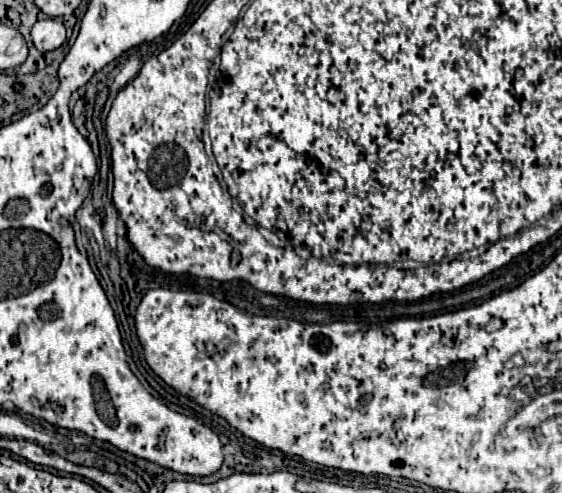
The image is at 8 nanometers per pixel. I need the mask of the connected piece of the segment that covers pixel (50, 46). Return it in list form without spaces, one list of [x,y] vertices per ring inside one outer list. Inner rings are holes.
[[[61,19],[37,21],[31,27],[31,39],[39,51],[53,51],[65,41],[65,25],[61,23]]]

